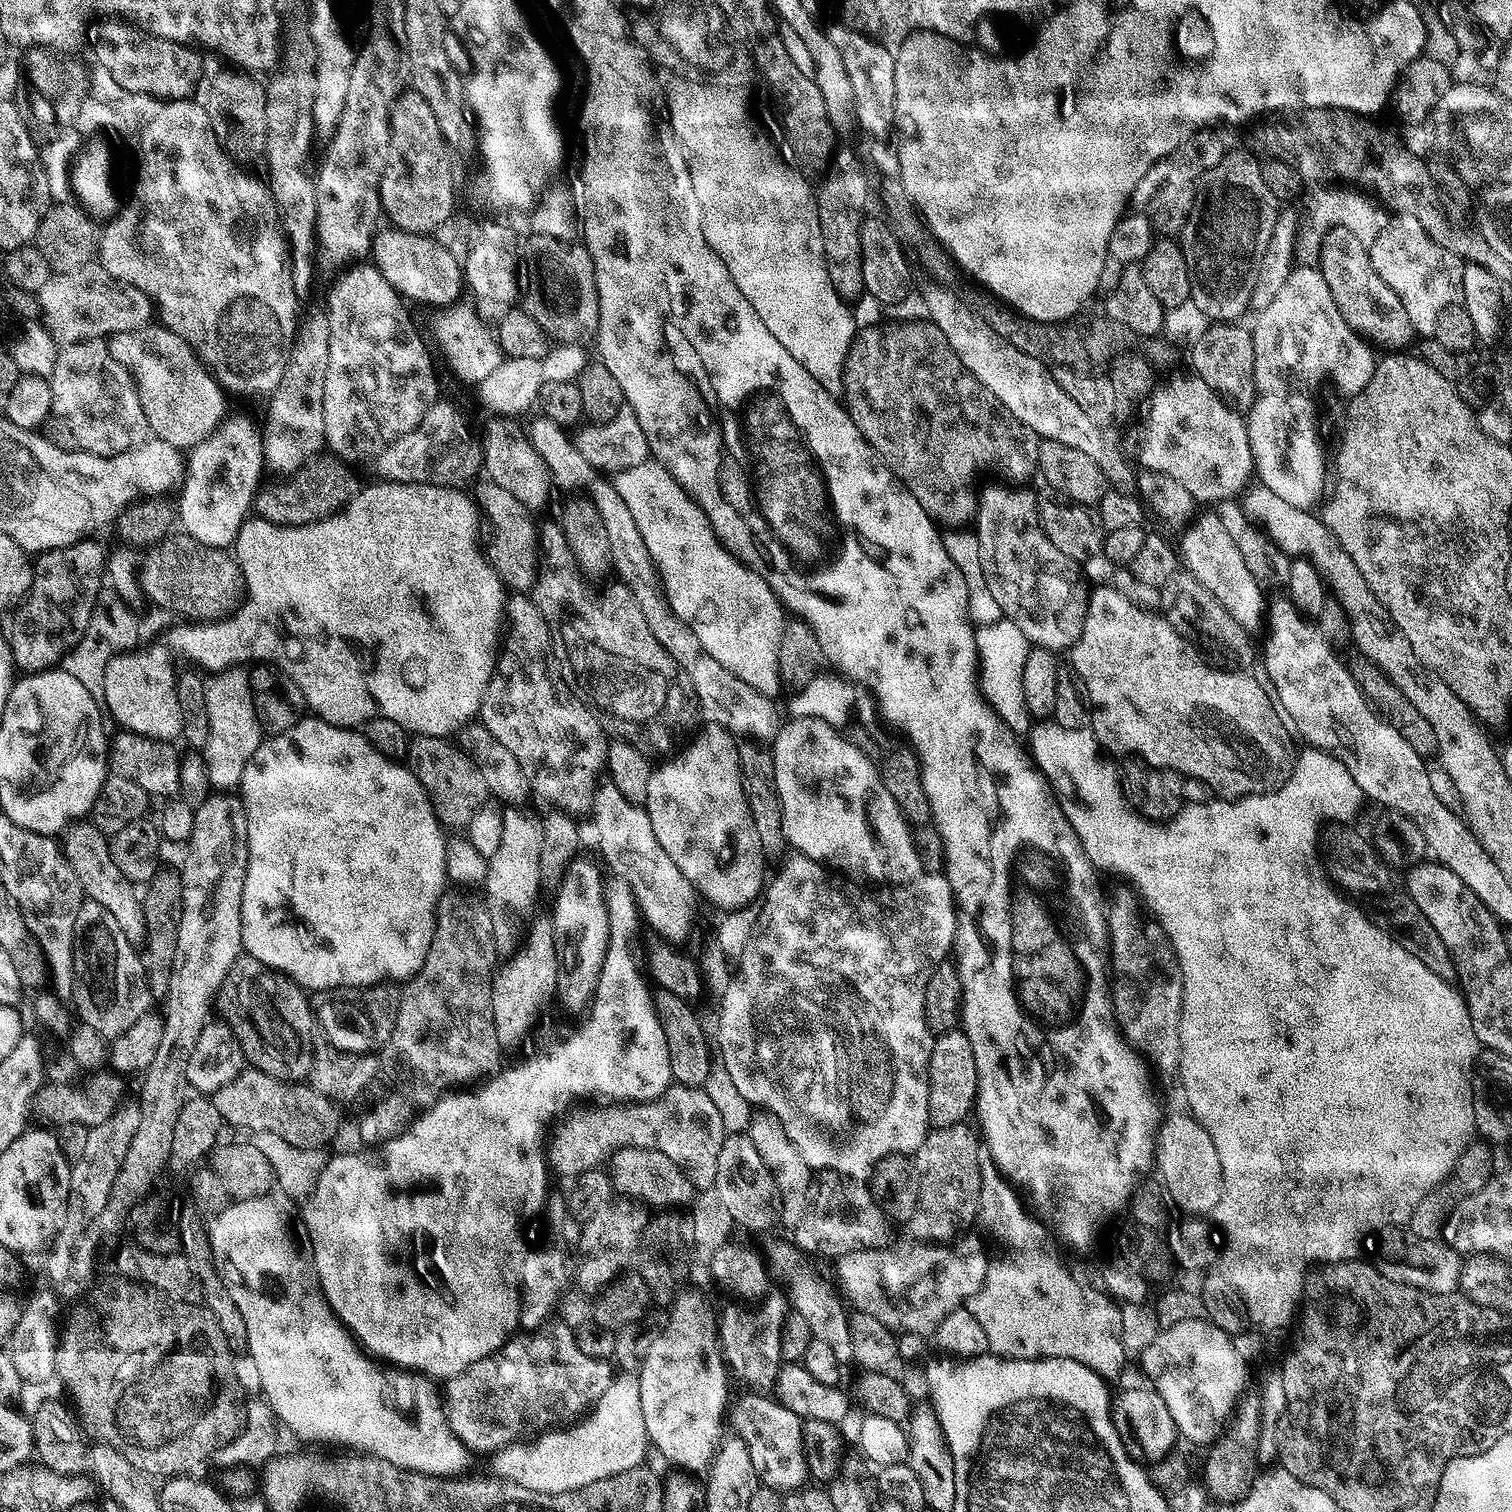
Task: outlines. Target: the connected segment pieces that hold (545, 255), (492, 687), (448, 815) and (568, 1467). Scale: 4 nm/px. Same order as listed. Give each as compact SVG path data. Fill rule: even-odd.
M535 233L531 239L532 252L526 260L528 294L533 300L530 313L551 339L557 339L557 343L581 343L593 339L600 315L593 259L589 252L580 242Z
M512 594L506 600L506 624L508 620L508 633L506 631L502 636L502 647L499 649L495 672L490 677L488 685L485 688L484 697L481 700L480 711L478 715L479 723L484 725L486 730L490 730L490 734L502 746L506 746L506 750L510 750L510 754L514 754L514 758L518 762L518 766L522 768L526 774L526 778L532 784L532 791L538 797L549 800L552 806L559 811L567 812L573 818L587 817L592 810L592 803L596 797L596 789L598 781L601 779L602 773L606 768L606 754L610 743L609 737L606 735L602 725L594 718L594 714L584 705L584 703L576 696L572 695L567 683L563 679L556 677L556 672L552 669L552 656L554 660L554 637L548 628L548 623L540 616L538 606L531 598L524 594Z
M417 735L409 743L406 764L426 790L432 809L436 811L436 819L445 825L454 824L460 830L471 824L472 817L476 814L478 776L474 771L473 761L450 741L451 739L442 736Z
M636 1374L620 1375L609 1383L600 1401L583 1419L560 1428L564 1436L568 1436L568 1456L564 1456L564 1444L560 1444L560 1436L552 1432L552 1444L540 1436L531 1442L517 1442L500 1449L495 1453L493 1460L496 1461L492 1464L498 1474L496 1476L529 1493L548 1492L547 1495L553 1497L617 1476L620 1472L639 1469L646 1460L642 1400L639 1397L640 1377Z

